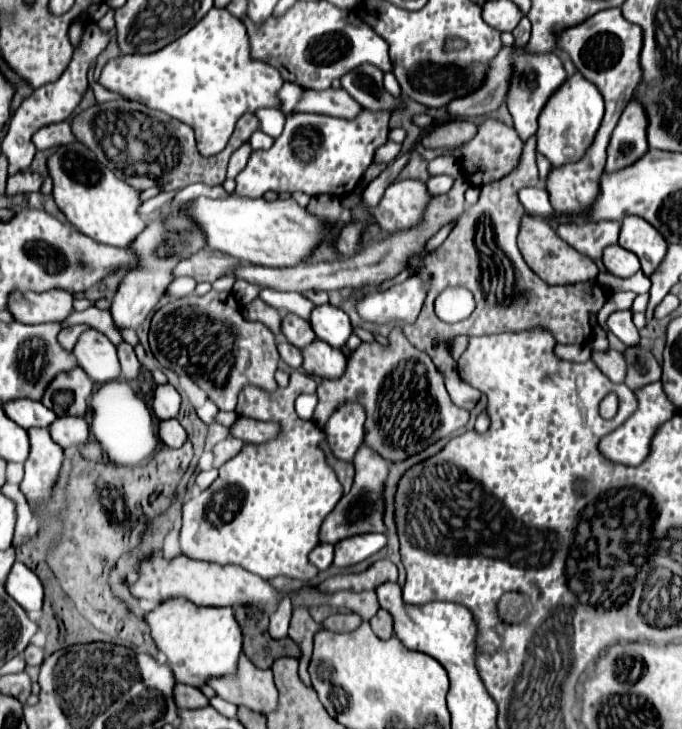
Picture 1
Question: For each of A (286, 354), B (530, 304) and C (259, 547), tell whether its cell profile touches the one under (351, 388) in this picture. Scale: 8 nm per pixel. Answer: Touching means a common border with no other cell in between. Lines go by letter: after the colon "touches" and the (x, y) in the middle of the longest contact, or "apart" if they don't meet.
A: apart
B: touches (438, 367)
C: touches (317, 424)

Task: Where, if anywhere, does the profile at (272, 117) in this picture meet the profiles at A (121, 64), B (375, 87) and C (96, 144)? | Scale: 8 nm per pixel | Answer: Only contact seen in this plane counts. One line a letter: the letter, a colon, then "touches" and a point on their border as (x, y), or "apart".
A: touches (267, 108)
B: apart
C: touches (258, 120)

